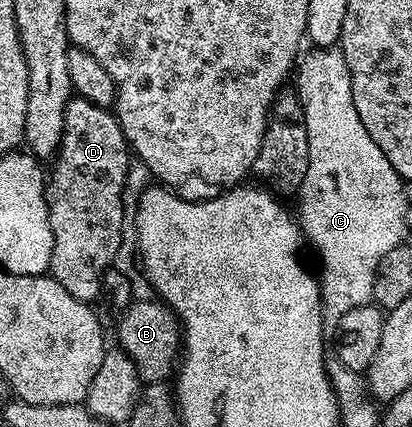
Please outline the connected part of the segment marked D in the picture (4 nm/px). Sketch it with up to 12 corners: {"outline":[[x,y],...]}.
{"outline":[[75,95],[46,205],[49,275],[94,302],[117,261],[132,153]]}

